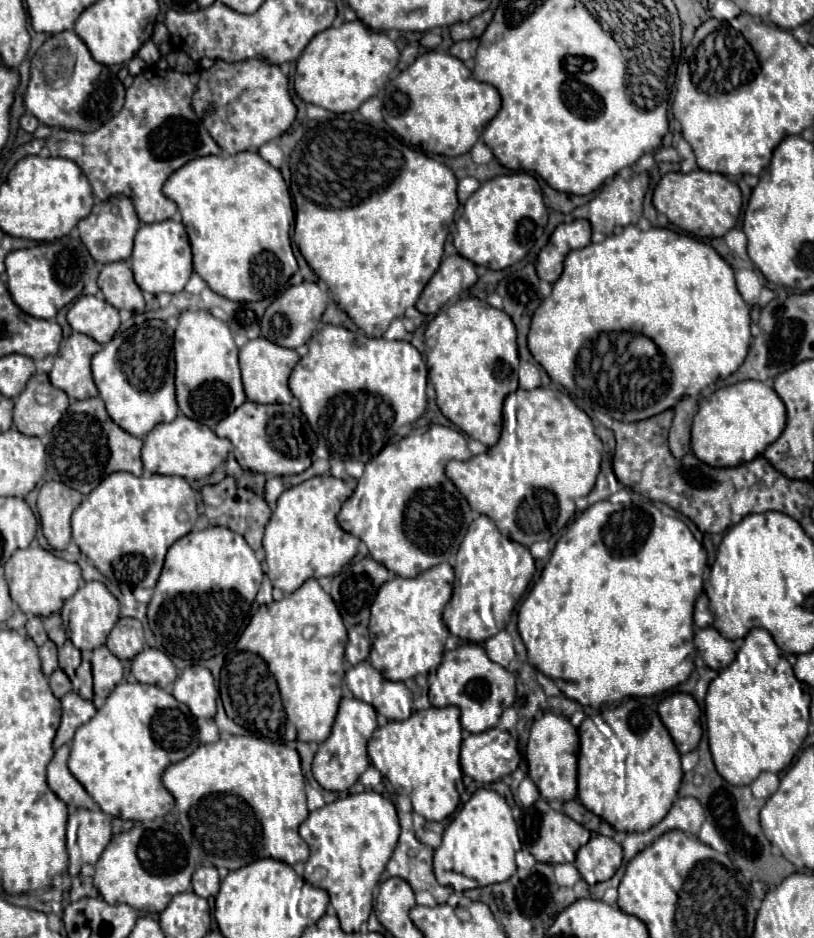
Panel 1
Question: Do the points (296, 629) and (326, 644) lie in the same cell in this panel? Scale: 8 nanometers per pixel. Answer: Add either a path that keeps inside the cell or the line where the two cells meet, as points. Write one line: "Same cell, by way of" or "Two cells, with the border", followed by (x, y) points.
Same cell, by way of (304, 650)

